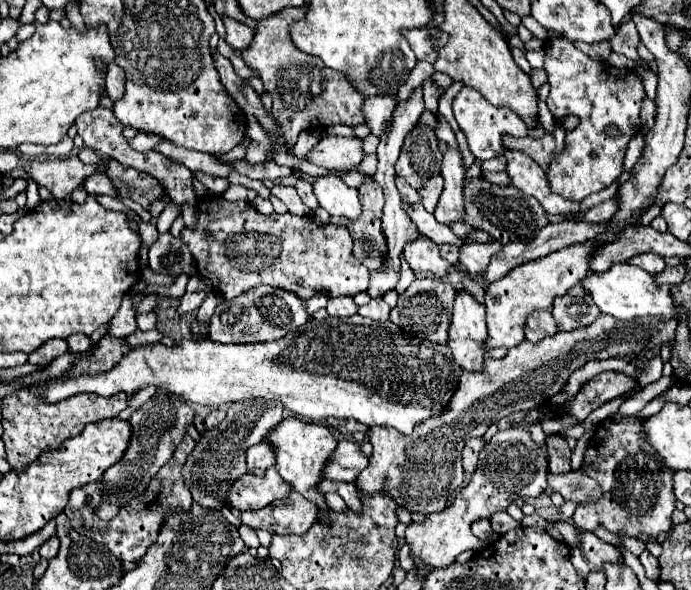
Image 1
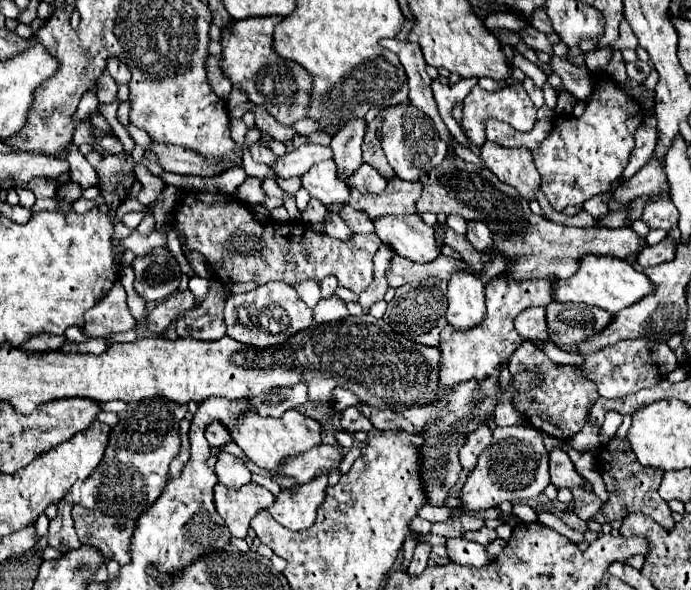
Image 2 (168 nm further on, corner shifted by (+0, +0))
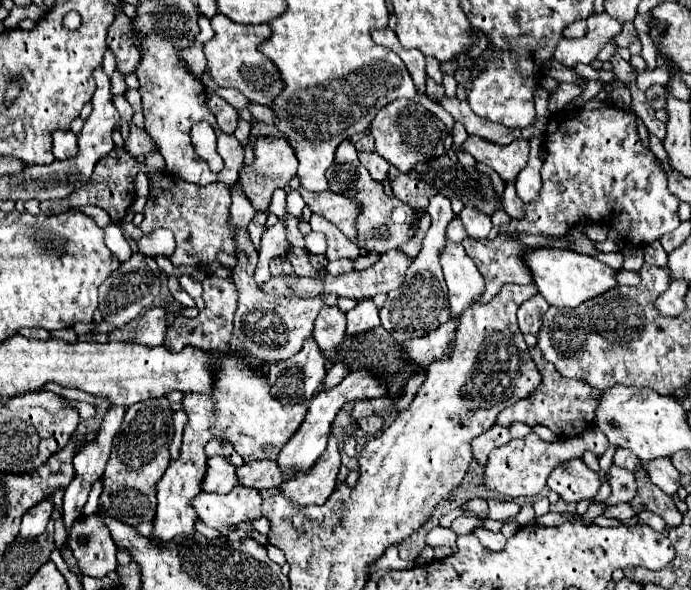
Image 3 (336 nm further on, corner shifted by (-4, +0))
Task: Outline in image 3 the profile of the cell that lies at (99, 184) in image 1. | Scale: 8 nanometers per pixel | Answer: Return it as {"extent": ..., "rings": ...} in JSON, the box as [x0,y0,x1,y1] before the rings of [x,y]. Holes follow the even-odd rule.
{"extent":[51,130,77,160],"rings":[[[57,130],[51,134],[53,138],[53,154],[57,160],[67,160],[69,156],[77,154],[77,136],[71,130]]]}

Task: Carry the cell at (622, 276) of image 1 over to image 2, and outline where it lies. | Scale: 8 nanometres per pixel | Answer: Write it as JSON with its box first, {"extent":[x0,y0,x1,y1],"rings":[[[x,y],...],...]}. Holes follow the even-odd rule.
{"extent":[553,256,653,314],"rings":[[[585,256],[581,260],[581,268],[569,280],[555,280],[553,284],[557,302],[583,302],[587,306],[599,306],[611,314],[633,306],[641,298],[653,294],[653,282],[645,272],[637,272],[625,260],[613,256]]]}

